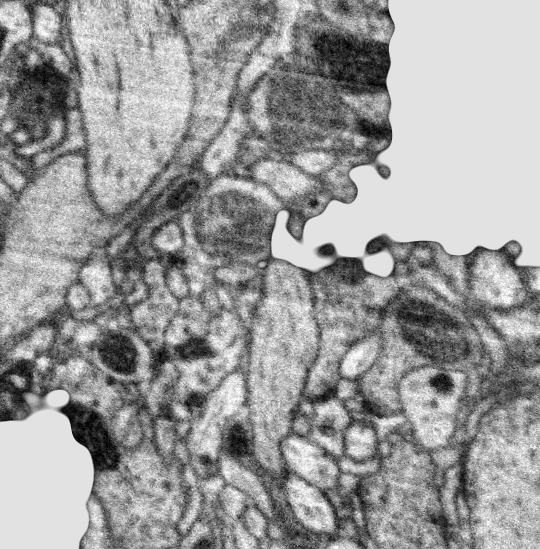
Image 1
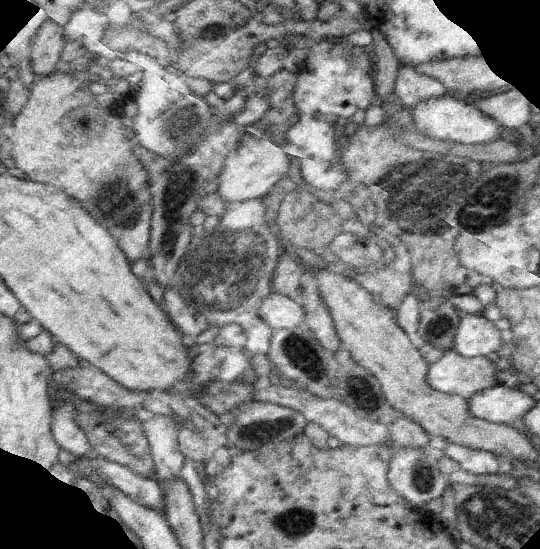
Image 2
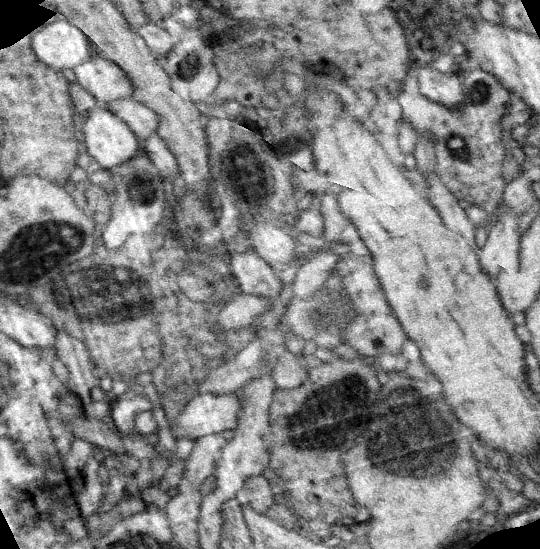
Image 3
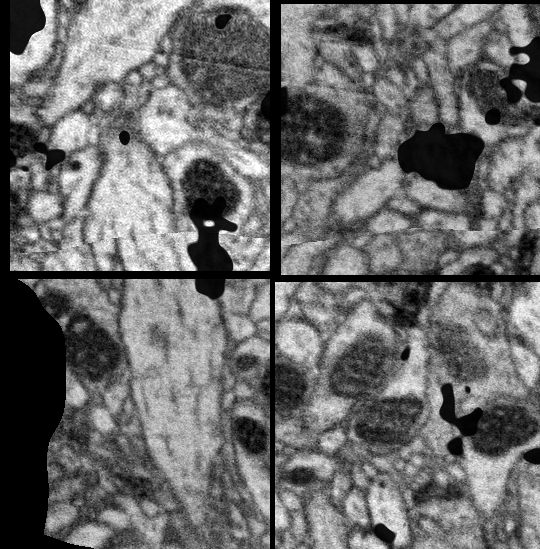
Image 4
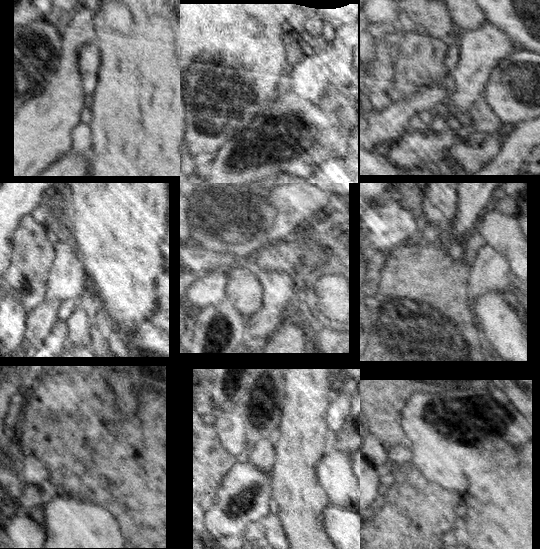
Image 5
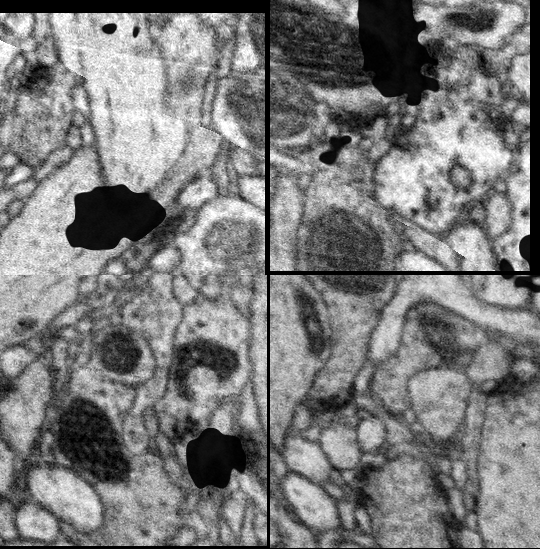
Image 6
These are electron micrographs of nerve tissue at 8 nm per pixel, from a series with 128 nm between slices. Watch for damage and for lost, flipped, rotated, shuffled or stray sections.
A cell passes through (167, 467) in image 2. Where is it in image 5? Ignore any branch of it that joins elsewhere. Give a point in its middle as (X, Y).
(67, 280)

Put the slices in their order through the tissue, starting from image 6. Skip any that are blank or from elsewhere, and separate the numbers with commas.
6, 1, 2, 5, 3, 4

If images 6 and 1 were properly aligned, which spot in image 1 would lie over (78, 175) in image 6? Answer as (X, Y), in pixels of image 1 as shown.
(73, 157)

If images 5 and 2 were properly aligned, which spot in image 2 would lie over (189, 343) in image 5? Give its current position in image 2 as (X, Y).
(292, 387)

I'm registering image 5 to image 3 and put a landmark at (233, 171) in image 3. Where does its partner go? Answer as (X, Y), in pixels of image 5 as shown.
(277, 397)

